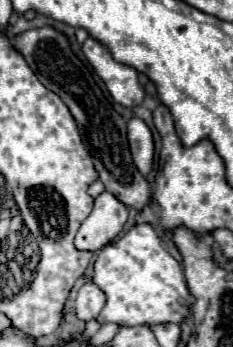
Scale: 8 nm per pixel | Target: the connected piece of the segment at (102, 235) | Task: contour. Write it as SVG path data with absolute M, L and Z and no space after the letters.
M102 192L94 200L90 216L82 222L74 238L74 246L78 250L96 252L122 232L126 220L128 220L128 208L112 194Z

